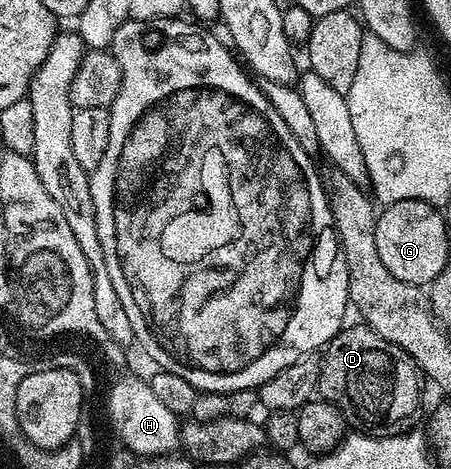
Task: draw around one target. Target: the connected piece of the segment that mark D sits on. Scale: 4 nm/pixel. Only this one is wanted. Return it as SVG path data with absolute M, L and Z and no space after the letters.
M363 323L355 324L341 329L323 350L319 396L329 401L345 422L365 437L393 437L409 432L420 409L420 368L402 347L382 339L382 335Z

